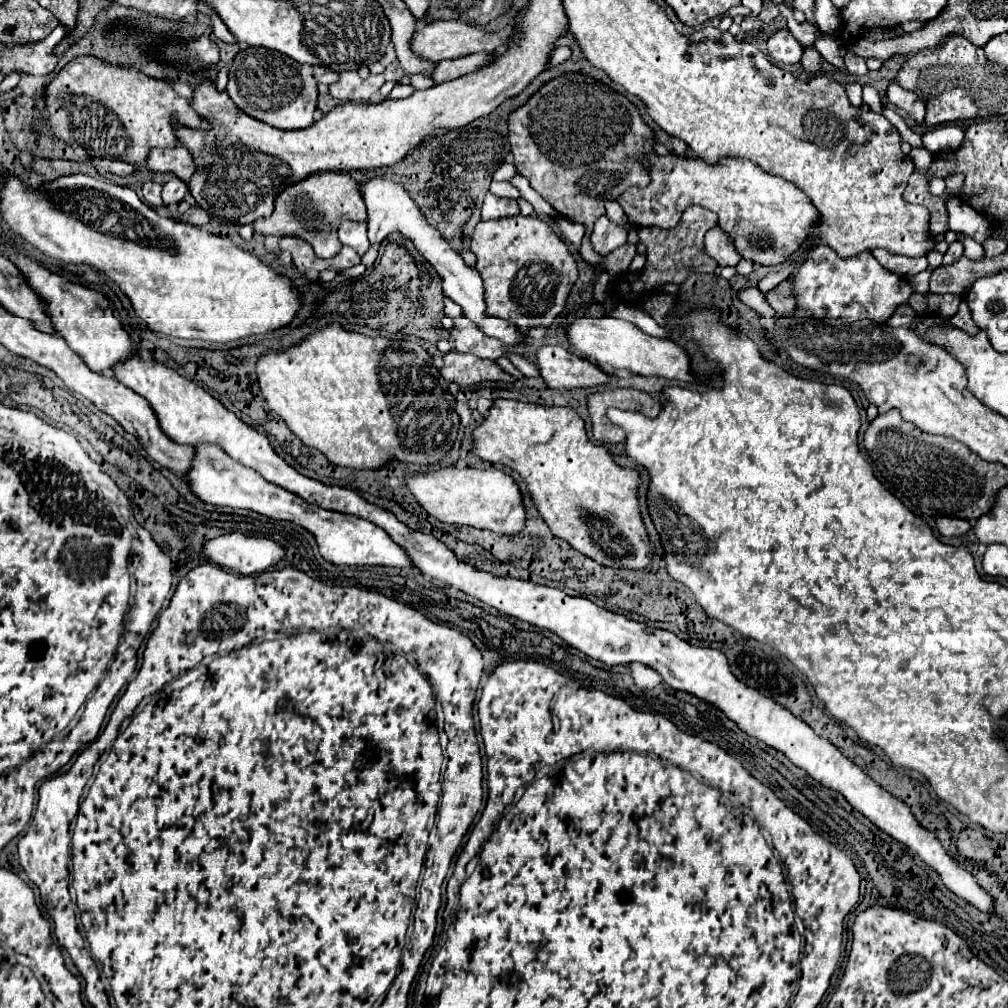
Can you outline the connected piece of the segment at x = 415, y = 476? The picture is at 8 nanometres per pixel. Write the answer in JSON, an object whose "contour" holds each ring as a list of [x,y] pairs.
{"contour":[[[441,466],[431,472],[405,474],[415,500],[435,518],[449,524],[487,528],[497,534],[517,534],[525,526],[525,510],[515,480],[501,470],[477,470],[459,466]]]}

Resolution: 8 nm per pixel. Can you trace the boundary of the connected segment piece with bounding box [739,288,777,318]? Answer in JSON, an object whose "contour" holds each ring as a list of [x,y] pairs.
{"contour":[[[747,288],[747,290],[741,290],[739,292],[739,300],[747,306],[751,306],[753,310],[757,310],[761,316],[767,316],[767,318],[773,318],[777,316],[777,312],[771,308],[771,304],[767,302],[767,296],[765,292],[757,290],[757,288]]]}

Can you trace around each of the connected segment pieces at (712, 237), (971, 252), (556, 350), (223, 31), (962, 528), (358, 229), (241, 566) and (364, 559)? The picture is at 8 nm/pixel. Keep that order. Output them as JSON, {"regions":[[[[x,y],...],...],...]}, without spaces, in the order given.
{"regions":[[[[715,226],[713,230],[709,230],[705,234],[705,252],[717,260],[719,266],[737,266],[737,262],[741,260],[735,242],[729,240],[731,236],[727,232],[723,232],[719,226]]],[[[959,232],[959,234],[957,234],[957,240],[963,244],[963,248],[965,248],[965,256],[967,256],[967,258],[975,260],[975,258],[981,258],[981,256],[983,256],[983,248],[981,248],[981,244],[975,242],[971,236]]],[[[541,346],[535,354],[541,378],[549,388],[573,390],[605,384],[609,380],[601,368],[563,346]]],[[[211,10],[209,12],[209,18],[211,18],[211,26],[213,26],[213,34],[217,36],[217,38],[221,38],[223,42],[235,42],[235,38],[233,38],[233,34],[225,28],[225,24],[223,22],[219,22],[219,16]]],[[[937,518],[935,524],[937,524],[939,534],[947,536],[947,538],[963,536],[971,528],[971,524],[967,520],[961,520],[961,518]]],[[[345,220],[337,228],[339,240],[345,246],[351,246],[359,256],[363,256],[369,250],[369,238],[367,238],[367,222],[353,222]]],[[[229,532],[207,540],[201,554],[217,566],[231,568],[243,576],[257,576],[279,564],[287,556],[287,550],[273,538],[253,538],[241,532]]],[[[201,444],[195,448],[195,460],[189,470],[189,486],[207,504],[245,508],[245,510],[259,512],[273,520],[291,520],[291,522],[307,528],[309,532],[315,534],[321,556],[333,564],[347,564],[347,566],[377,564],[377,566],[395,566],[395,568],[417,570],[411,556],[399,544],[395,544],[383,528],[379,528],[373,522],[359,518],[359,516],[331,512],[321,506],[307,504],[293,492],[267,482],[255,470],[249,470],[249,468],[233,462],[215,444]]]]}

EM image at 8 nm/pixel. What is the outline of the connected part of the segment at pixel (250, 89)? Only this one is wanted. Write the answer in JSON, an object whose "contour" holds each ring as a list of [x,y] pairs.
{"contour":[[[249,46],[241,50],[231,64],[227,94],[245,114],[273,128],[301,130],[313,124],[319,92],[317,92],[317,82],[313,78],[311,64],[301,64],[275,50]]]}

